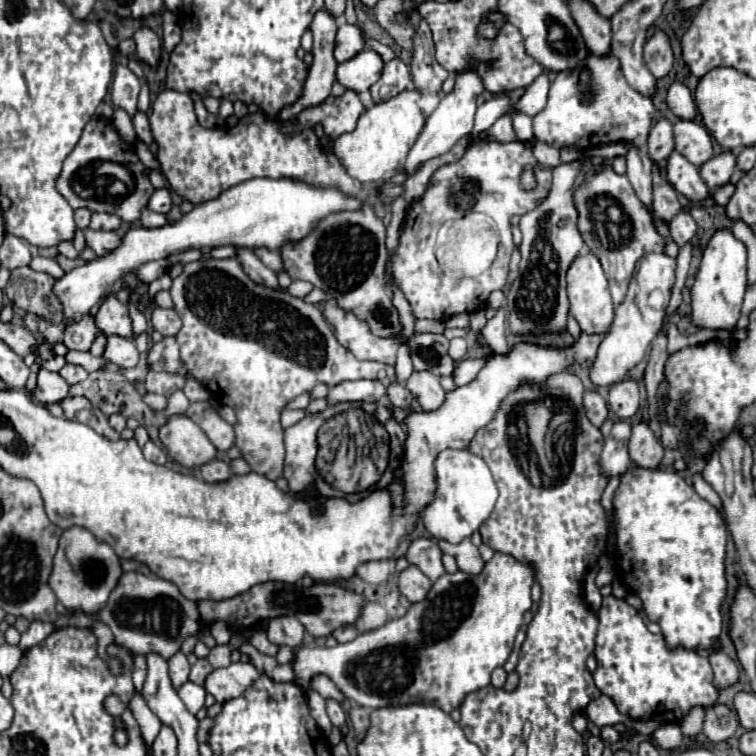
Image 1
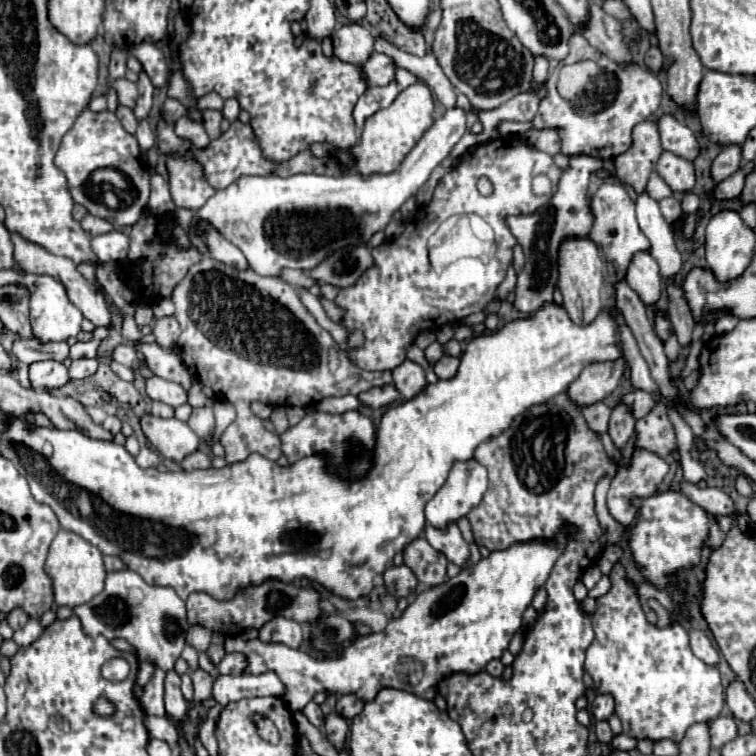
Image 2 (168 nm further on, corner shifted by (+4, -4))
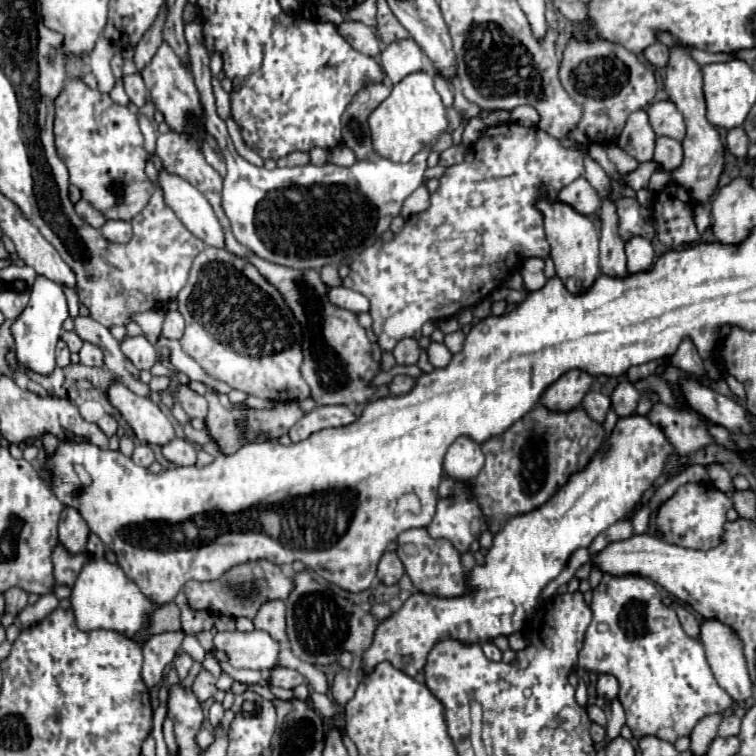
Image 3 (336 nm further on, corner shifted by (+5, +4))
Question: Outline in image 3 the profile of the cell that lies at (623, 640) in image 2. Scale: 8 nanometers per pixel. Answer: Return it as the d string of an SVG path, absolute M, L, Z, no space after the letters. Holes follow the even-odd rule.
M603 575L599 587L593 591L591 601L593 621L585 633L585 645L579 653L579 667L595 673L611 673L619 679L619 699L627 713L627 725L635 739L653 735L663 741L675 743L683 735L691 735L697 721L707 715L723 713L733 705L733 699L715 681L705 651L699 639L689 637L677 619L677 613L661 603L659 591L653 581L639 575Z

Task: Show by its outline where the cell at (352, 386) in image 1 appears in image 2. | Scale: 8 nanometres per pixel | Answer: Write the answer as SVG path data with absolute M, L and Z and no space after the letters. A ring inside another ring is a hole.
M384 385L384 387L372 387L364 393L358 395L360 403L366 407L384 407L388 403L392 403L398 397L398 391L394 389L394 385Z

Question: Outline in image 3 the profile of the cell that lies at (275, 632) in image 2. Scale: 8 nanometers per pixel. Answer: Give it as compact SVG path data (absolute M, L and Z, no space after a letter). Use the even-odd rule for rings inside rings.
M267 601L261 605L259 613L253 619L255 629L267 631L277 643L285 643L285 603L283 601Z

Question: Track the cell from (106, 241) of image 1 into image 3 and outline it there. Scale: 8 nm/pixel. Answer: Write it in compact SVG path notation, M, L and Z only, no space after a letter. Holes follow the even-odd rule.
M107 221L101 227L105 239L113 243L127 243L131 239L131 223L129 221Z

